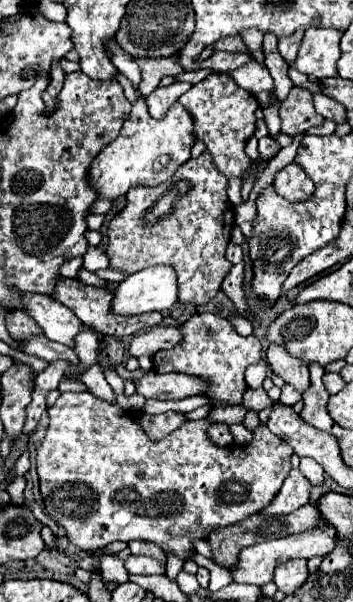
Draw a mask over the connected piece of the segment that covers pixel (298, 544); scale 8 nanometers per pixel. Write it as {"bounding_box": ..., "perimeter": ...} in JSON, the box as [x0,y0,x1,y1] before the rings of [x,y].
{"bounding_box":[230,527,336,585],"perimeter":[[[322,527],[316,531],[308,531],[308,533],[300,533],[300,535],[290,535],[286,539],[278,539],[278,541],[264,541],[264,543],[254,543],[250,547],[244,547],[238,555],[238,563],[230,569],[232,579],[236,583],[252,583],[252,585],[264,585],[272,581],[274,569],[290,559],[310,559],[314,555],[328,555],[334,549],[334,537],[336,537],[336,529],[334,527]]]}

